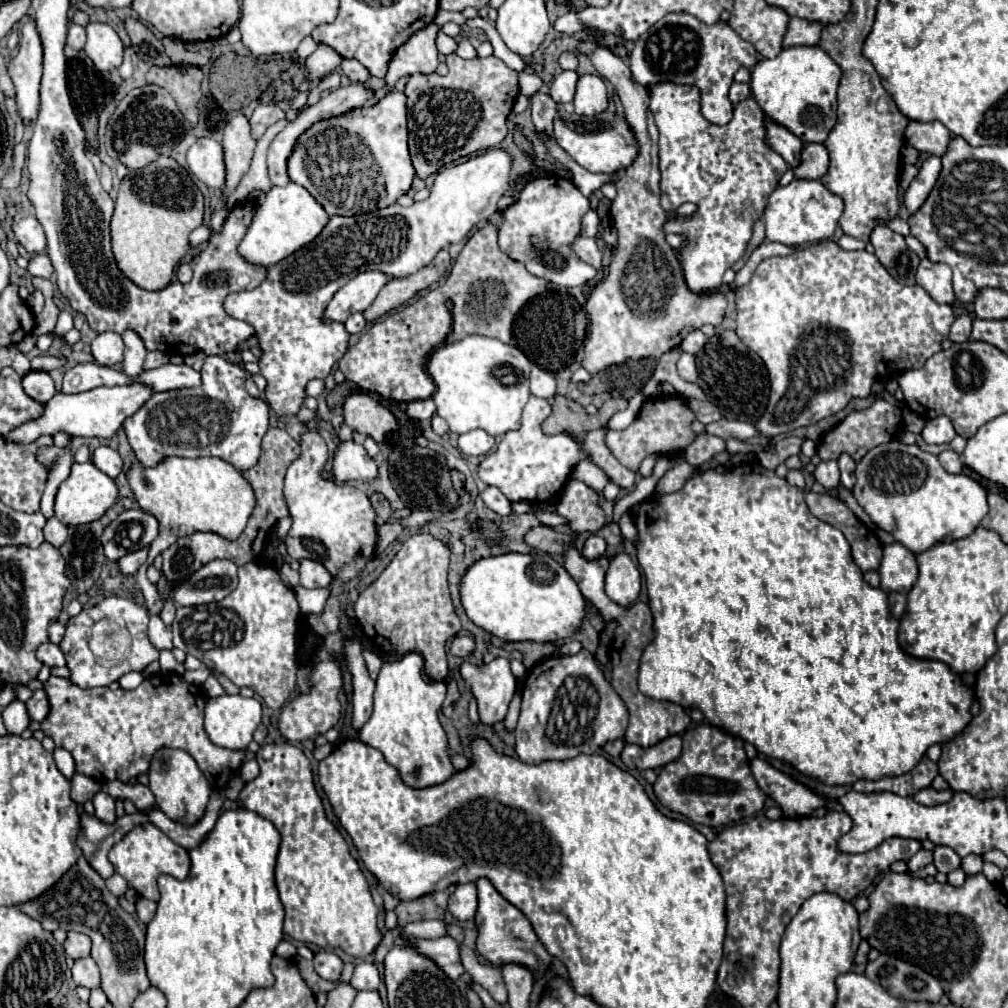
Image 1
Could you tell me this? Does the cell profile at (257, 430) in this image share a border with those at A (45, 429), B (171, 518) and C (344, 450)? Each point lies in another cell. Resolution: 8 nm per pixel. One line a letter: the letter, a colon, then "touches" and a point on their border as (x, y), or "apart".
A: touches (137, 410)
B: touches (191, 457)
C: apart

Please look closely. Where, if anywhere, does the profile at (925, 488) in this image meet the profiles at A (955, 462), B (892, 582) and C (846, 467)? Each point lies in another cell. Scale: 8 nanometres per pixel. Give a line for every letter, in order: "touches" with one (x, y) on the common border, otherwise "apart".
A: touches (945, 469)
B: touches (905, 547)
C: touches (854, 476)

